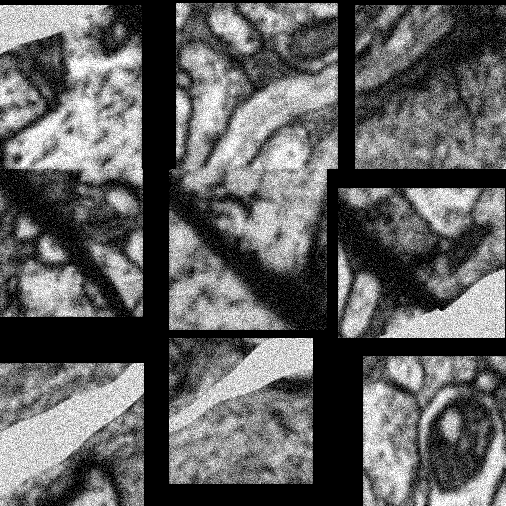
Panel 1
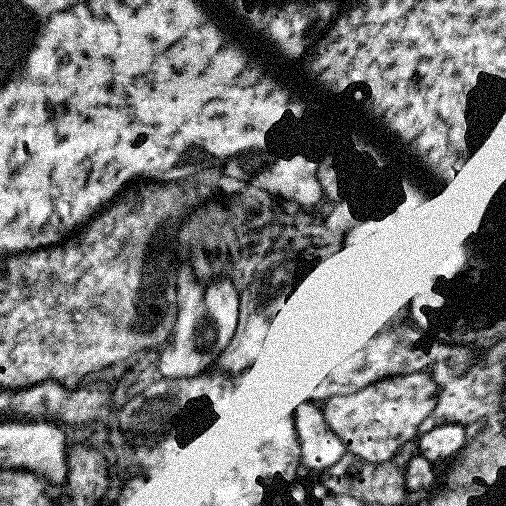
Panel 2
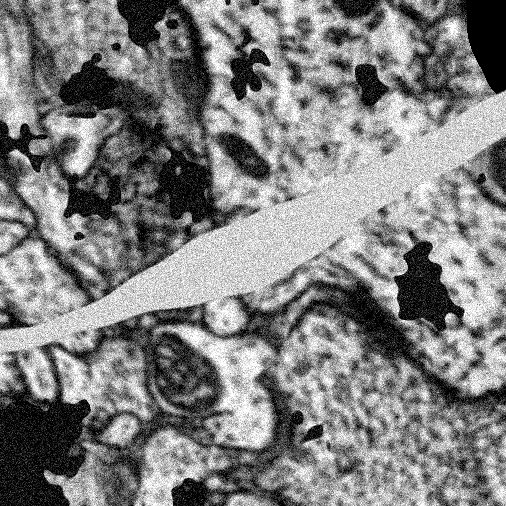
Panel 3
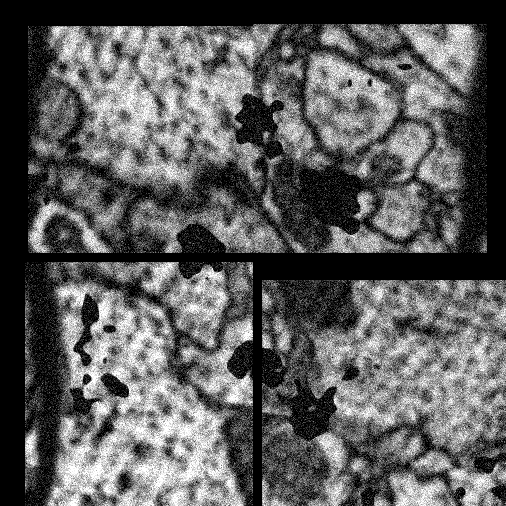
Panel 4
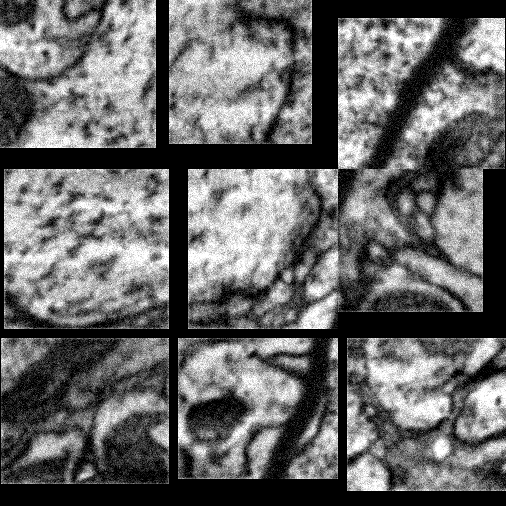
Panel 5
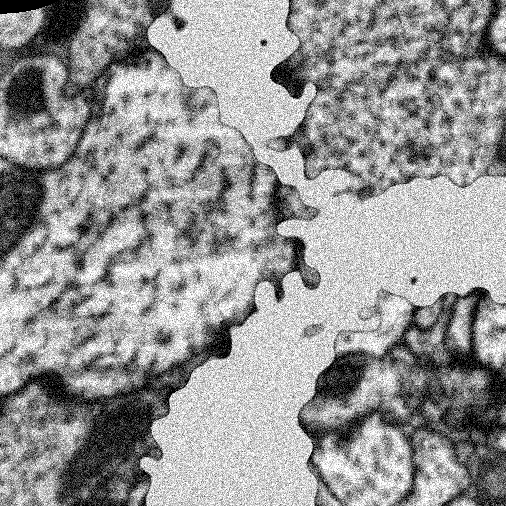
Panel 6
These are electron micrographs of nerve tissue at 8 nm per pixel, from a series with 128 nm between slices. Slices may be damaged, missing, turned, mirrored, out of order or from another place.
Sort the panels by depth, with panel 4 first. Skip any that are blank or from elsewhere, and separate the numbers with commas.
4, 5, 6, 2, 3, 1

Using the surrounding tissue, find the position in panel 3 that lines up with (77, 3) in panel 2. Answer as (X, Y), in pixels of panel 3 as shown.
(394, 0)

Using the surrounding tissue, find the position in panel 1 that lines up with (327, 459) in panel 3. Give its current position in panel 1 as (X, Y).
(263, 407)

